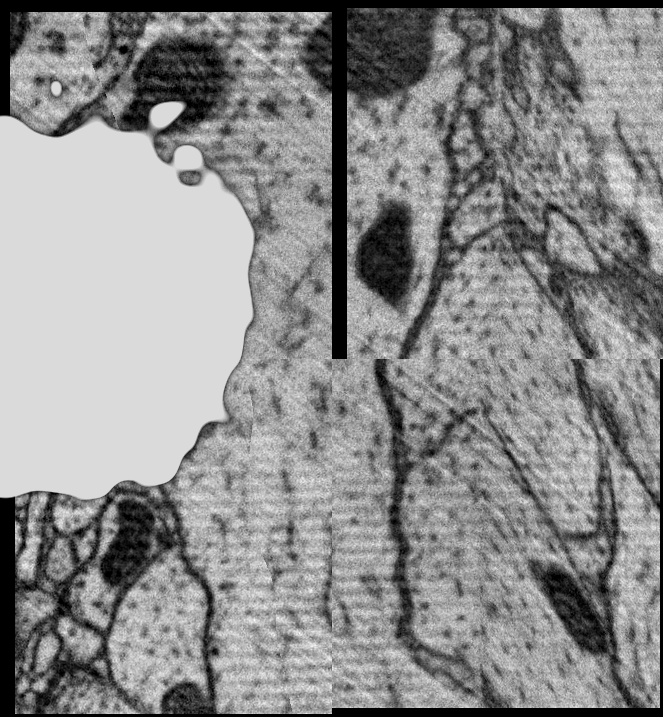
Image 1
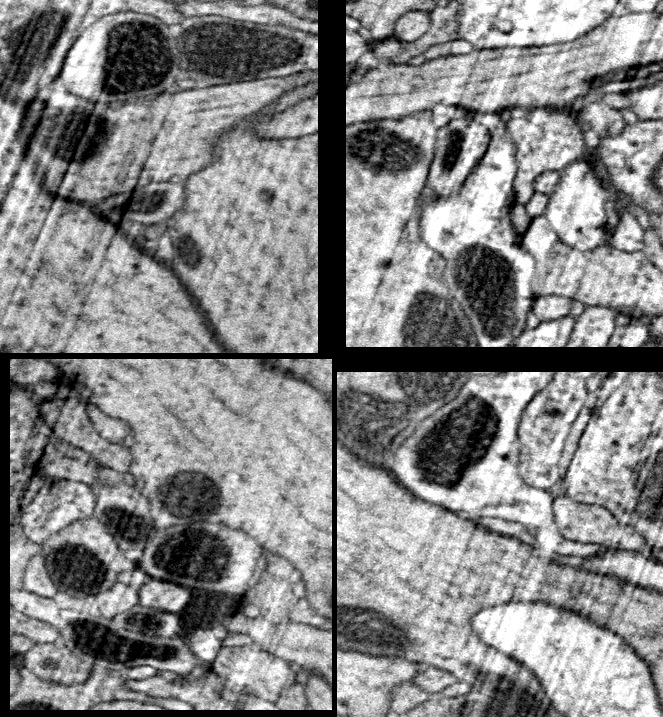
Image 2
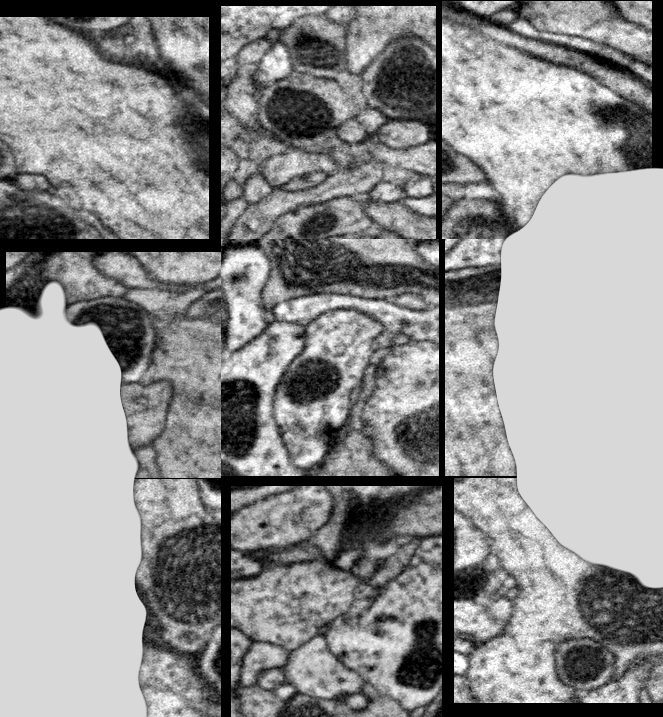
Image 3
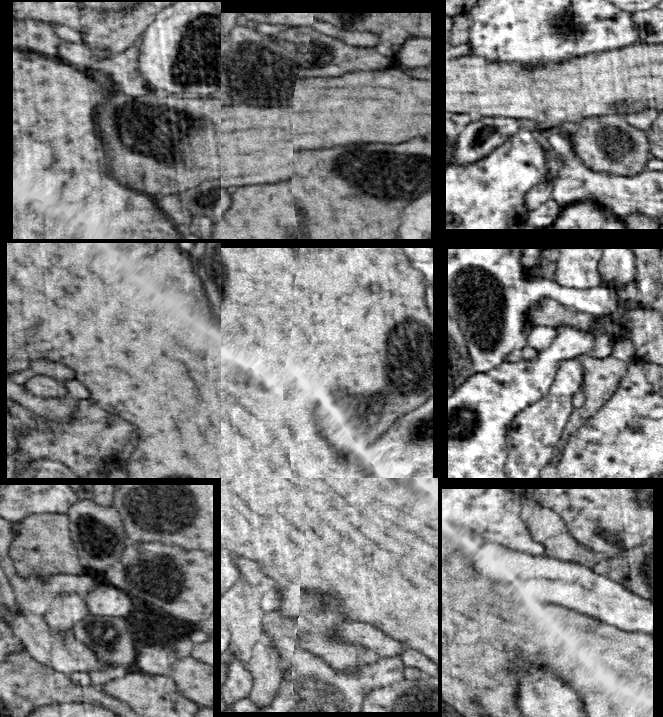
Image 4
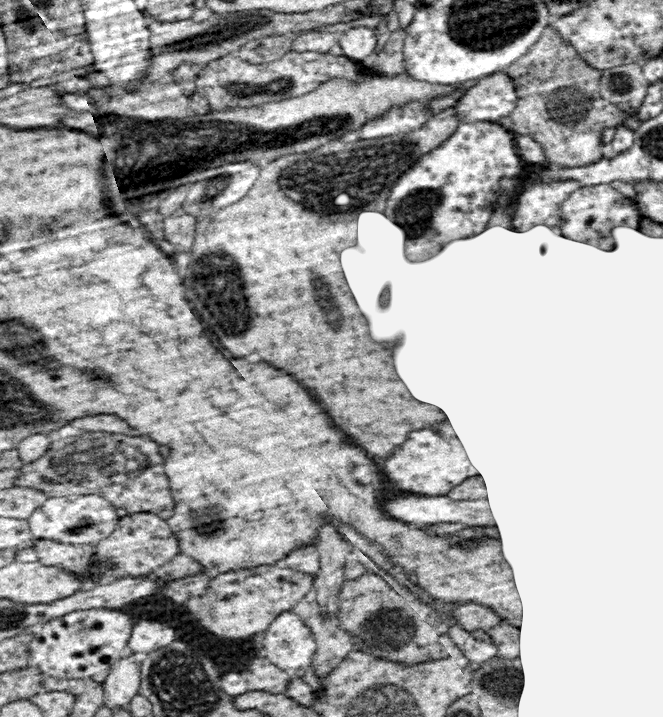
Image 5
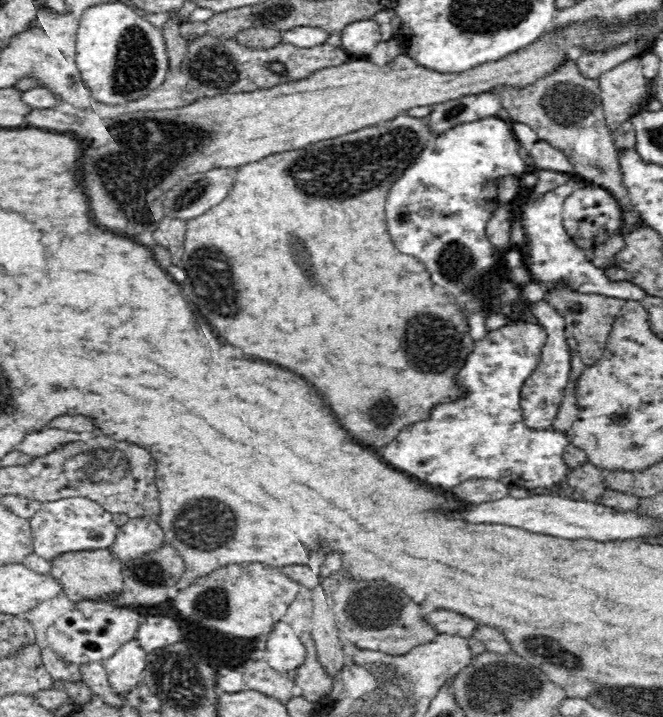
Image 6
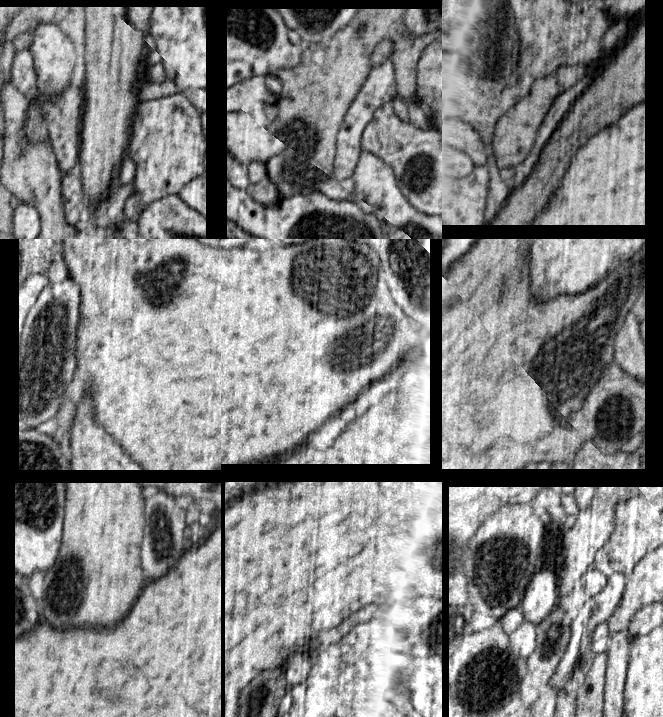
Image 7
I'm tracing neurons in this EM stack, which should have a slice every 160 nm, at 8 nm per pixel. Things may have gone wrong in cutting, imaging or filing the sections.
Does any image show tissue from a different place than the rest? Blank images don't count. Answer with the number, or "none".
1

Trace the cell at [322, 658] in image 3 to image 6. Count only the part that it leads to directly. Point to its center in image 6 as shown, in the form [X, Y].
[555, 258]

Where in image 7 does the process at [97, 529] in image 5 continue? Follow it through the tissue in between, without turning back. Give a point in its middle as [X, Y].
[423, 678]

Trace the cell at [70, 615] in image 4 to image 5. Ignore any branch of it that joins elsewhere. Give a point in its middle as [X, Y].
[122, 686]

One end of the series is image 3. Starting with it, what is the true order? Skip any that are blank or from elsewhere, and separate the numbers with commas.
3, 7, 2, 4, 6, 5

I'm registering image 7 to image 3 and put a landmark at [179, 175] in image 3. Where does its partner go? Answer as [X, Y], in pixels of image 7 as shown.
[334, 524]

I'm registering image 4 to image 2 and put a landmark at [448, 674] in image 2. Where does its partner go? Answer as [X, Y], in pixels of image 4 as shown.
[405, 658]

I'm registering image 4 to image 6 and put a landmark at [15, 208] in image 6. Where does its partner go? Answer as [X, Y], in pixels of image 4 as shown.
[55, 144]

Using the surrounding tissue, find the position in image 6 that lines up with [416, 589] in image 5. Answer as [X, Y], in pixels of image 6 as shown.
[416, 587]

